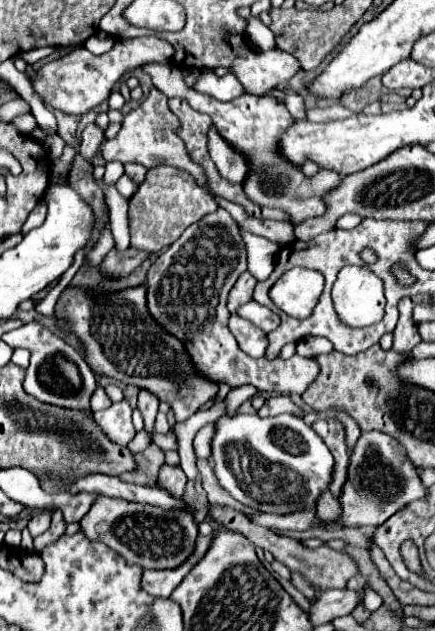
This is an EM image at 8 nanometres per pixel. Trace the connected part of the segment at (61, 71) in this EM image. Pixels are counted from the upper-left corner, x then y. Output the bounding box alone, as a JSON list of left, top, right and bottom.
[29,35,173,115]

